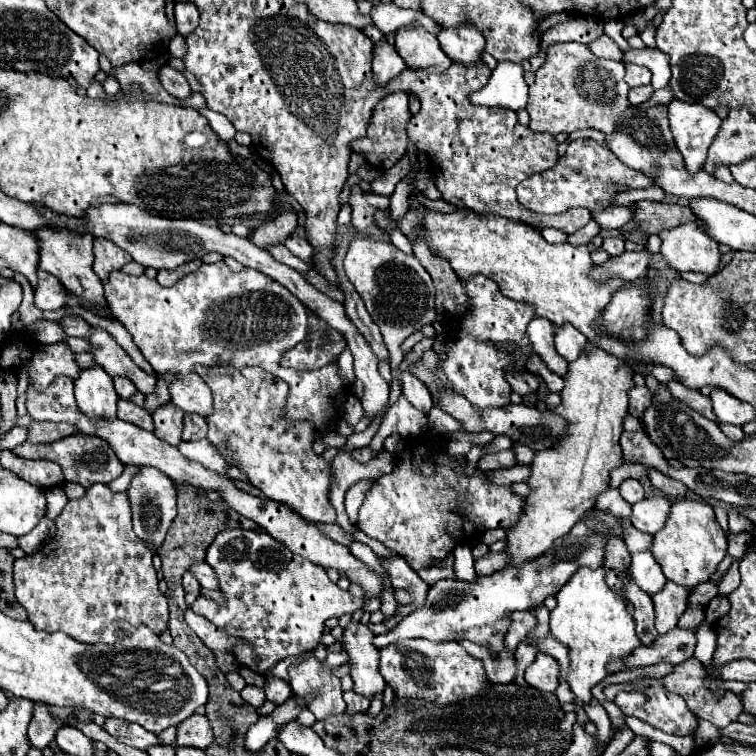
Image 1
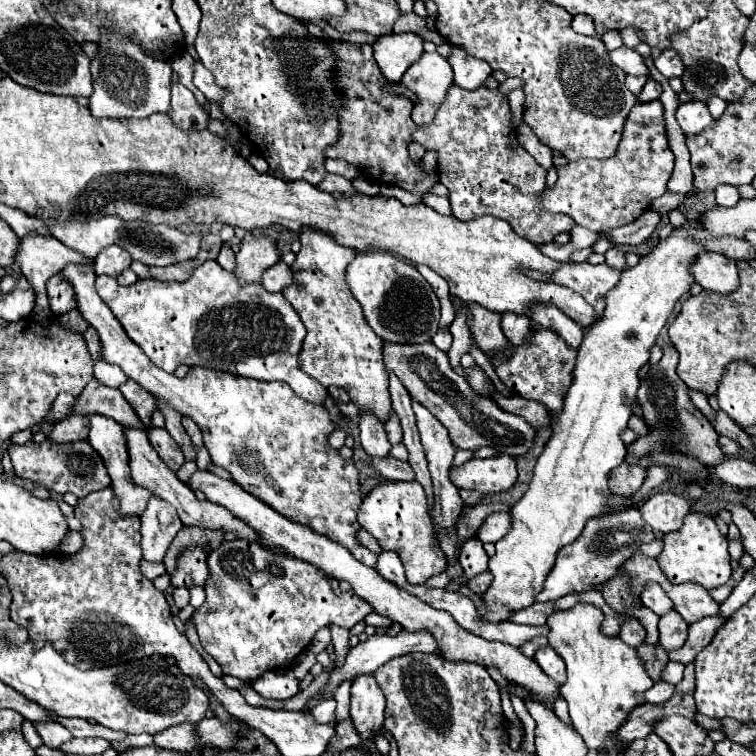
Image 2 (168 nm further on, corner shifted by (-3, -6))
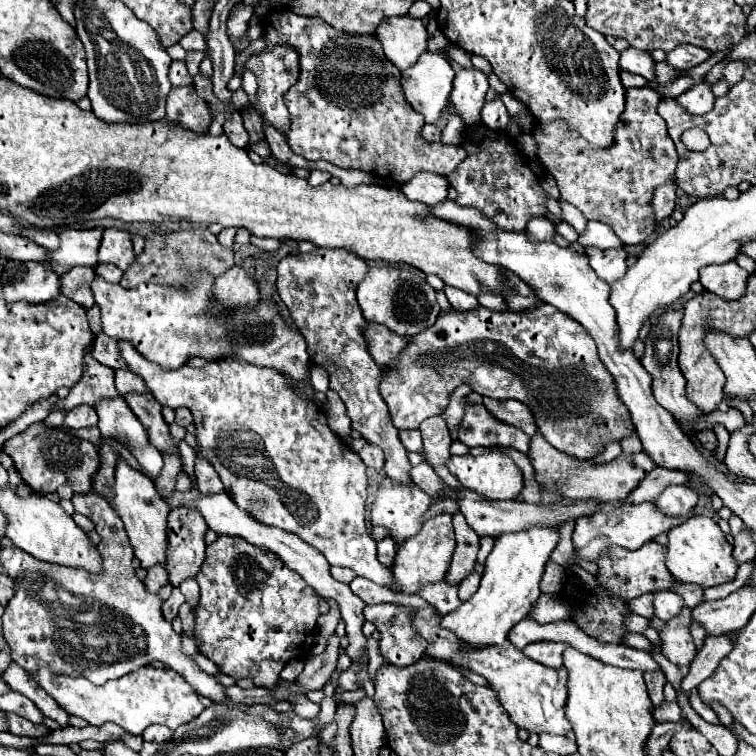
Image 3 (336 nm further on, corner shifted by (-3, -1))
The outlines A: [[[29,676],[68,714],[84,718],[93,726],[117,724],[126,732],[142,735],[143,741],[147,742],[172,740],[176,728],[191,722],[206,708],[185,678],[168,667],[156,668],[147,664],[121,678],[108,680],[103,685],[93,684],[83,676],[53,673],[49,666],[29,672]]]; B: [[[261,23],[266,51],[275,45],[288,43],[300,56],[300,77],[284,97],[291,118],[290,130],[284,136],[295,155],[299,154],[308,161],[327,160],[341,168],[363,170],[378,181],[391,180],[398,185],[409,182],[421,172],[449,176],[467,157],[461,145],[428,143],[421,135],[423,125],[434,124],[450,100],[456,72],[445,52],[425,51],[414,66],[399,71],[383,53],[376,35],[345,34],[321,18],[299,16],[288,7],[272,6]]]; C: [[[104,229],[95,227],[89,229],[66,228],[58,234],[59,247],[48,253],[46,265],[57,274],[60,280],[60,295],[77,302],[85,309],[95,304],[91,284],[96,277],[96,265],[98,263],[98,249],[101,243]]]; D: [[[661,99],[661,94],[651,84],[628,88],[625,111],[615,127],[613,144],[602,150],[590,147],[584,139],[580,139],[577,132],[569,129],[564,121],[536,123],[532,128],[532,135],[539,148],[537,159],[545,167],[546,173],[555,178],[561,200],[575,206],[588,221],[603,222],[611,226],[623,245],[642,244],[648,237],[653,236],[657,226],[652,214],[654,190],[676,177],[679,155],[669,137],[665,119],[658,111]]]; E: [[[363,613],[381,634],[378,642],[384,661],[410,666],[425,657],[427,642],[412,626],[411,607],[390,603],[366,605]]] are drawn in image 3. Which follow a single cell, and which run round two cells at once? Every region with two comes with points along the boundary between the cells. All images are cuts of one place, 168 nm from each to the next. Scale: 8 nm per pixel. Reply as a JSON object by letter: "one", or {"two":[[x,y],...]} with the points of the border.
{"A":{"two":[[173,730],[164,724],[152,724],[142,734]]},"B":{"two":[[401,71],[399,81],[403,95],[406,101],[426,122]]},"C":{"two":[[94,268],[92,266],[75,265],[59,277]]},"D":"one","E":"one"}

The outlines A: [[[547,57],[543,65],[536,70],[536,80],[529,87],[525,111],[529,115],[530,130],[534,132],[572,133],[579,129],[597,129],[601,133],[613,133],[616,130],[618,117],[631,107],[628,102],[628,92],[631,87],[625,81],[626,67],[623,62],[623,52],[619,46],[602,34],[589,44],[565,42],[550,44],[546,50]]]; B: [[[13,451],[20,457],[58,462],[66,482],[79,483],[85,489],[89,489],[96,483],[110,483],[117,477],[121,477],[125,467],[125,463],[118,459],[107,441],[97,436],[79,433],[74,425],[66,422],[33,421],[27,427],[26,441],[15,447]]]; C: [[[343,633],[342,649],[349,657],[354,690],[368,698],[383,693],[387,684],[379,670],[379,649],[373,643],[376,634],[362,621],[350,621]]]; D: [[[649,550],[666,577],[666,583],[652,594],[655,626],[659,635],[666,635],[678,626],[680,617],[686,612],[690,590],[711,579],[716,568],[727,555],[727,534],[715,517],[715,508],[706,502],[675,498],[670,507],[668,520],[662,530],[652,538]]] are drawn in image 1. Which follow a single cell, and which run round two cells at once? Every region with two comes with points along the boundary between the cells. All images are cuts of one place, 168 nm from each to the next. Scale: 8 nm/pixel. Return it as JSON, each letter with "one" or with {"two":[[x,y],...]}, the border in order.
{"A":{"two":[[587,44],[586,47],[599,58],[622,61]]},"B":{"two":[[77,432],[47,443],[30,443],[26,441]]},"C":"one","D":{"two":[[666,580],[672,580],[691,589]]}}

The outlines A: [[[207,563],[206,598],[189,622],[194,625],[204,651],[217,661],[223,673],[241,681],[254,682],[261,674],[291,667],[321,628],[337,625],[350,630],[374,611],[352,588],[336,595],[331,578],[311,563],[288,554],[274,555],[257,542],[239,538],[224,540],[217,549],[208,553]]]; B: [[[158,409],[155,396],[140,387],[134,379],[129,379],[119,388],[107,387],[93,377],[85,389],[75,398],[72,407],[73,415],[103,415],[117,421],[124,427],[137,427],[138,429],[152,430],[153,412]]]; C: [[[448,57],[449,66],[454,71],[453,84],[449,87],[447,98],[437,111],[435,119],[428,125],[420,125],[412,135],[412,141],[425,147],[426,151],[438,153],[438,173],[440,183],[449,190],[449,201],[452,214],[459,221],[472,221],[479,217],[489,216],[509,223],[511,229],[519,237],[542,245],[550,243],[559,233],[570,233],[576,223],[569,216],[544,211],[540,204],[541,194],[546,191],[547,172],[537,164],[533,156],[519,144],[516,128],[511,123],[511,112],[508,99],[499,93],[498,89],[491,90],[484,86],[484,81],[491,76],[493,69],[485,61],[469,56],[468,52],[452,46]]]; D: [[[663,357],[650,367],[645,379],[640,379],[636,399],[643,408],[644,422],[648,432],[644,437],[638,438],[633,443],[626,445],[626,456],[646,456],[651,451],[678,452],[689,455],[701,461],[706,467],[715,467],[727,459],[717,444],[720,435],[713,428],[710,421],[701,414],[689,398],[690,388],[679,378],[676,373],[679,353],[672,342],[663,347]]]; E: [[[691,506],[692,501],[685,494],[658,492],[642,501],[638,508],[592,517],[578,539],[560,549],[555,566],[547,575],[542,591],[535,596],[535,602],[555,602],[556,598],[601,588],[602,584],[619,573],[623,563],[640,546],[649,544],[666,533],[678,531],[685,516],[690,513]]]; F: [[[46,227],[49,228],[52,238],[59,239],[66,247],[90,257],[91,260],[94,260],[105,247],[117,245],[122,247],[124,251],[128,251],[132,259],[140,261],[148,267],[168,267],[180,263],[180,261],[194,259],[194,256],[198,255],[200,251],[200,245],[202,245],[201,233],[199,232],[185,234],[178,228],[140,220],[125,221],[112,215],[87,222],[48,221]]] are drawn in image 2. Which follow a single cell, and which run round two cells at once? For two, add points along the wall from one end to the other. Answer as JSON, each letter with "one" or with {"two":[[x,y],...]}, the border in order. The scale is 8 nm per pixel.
{"A":"one","B":{"two":[[119,388],[118,390],[145,428]]},"C":{"two":[[453,84],[468,90],[483,86]]},"D":"one","E":{"two":[[639,507],[642,518],[658,536]]},"F":"one"}

